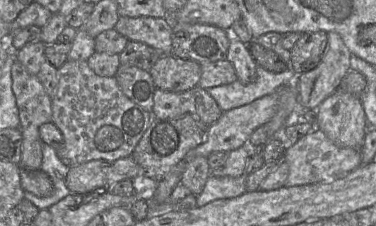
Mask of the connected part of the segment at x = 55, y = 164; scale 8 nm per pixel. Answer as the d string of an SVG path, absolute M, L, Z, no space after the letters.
M44 142L42 153L41 170L50 177L53 183L53 192L50 196L38 197L25 191L24 199L32 202L39 210L49 210L52 205L72 194L66 185L69 166L58 157L57 151L54 148Z

